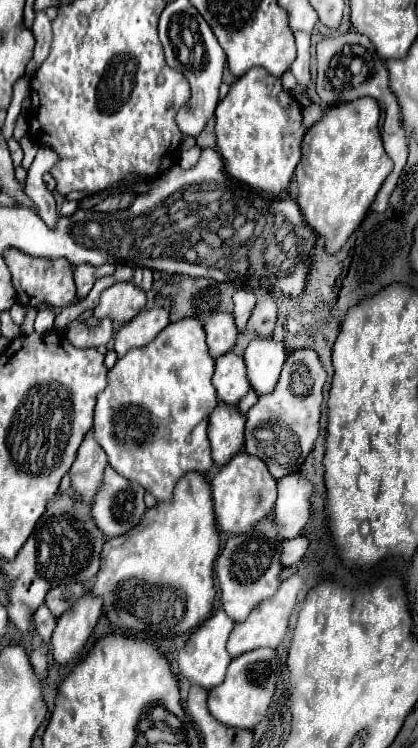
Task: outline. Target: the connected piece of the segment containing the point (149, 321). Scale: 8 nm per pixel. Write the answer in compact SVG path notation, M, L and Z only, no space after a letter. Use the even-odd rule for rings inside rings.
M164 308L142 310L138 316L134 316L134 320L126 322L116 334L116 354L124 356L132 348L146 346L158 336L158 332L162 332L168 326L168 322L168 312Z

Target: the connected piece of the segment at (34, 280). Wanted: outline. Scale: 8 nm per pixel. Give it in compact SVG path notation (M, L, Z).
M6 250L4 254L6 266L10 268L14 288L18 292L18 300L22 302L22 292L34 302L34 304L44 304L50 308L64 308L70 306L76 300L76 286L74 278L70 272L70 266L66 260L46 260L46 258L32 258L26 256L18 250Z

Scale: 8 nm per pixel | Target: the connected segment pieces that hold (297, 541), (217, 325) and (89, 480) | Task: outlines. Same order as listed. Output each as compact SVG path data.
M296 536L292 540L284 540L282 544L282 564L284 566L290 566L290 564L296 564L298 558L304 558L306 550L308 550L308 538L306 536Z
M222 312L214 314L204 324L204 330L206 330L206 344L208 344L208 350L210 350L212 358L218 358L218 356L226 354L236 344L238 328L234 324L232 314L222 314Z
M88 432L78 448L76 462L68 472L72 478L72 488L84 502L92 502L94 494L102 484L102 474L106 466L108 466L106 454L102 452L100 444L94 440L94 432Z

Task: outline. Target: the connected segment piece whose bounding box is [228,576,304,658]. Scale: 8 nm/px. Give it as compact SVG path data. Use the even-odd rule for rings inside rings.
M292 576L288 580L282 580L278 592L270 600L260 602L244 622L234 624L234 630L232 630L230 640L228 640L230 656L236 658L236 656L242 656L244 652L250 652L256 648L276 648L284 640L288 620L290 620L290 614L294 610L294 604L296 604L296 598L298 598L298 592L302 590L302 586L304 586L302 576Z

